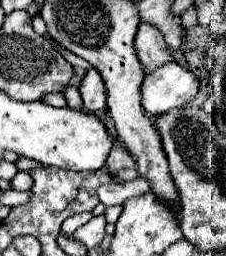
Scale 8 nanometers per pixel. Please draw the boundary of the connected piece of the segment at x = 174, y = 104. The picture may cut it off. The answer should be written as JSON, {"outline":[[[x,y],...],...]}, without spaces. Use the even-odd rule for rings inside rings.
{"outline":[[[170,62],[166,66],[156,68],[150,76],[144,78],[144,84],[142,84],[142,106],[144,106],[148,116],[160,116],[160,114],[166,114],[166,112],[170,112],[174,108],[184,108],[188,102],[192,102],[196,98],[198,90],[200,90],[198,78],[188,68],[182,68],[180,64]]]}

